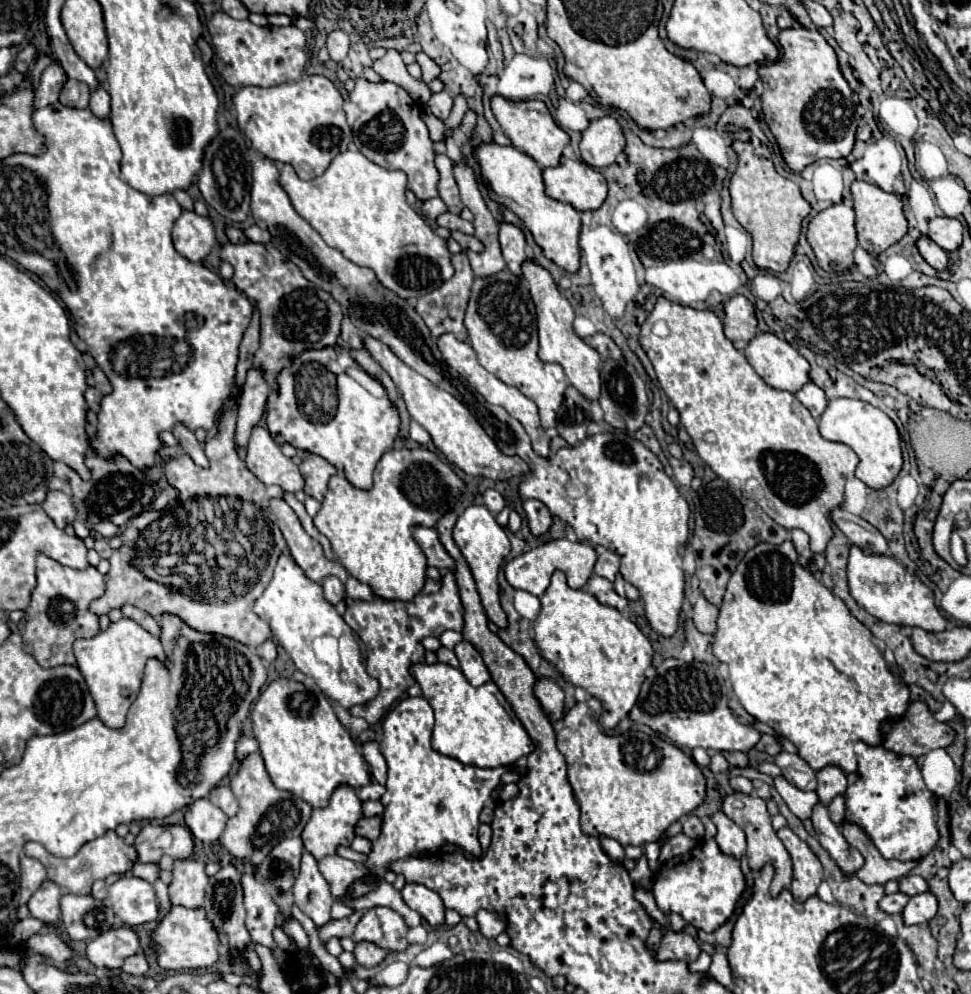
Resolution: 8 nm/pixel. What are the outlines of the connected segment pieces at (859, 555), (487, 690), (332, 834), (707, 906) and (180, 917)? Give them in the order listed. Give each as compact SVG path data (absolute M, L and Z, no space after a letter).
M851 546L849 566L849 592L871 616L881 622L897 626L917 626L929 632L943 632L947 620L935 606L935 594L915 574L909 574L901 562L891 556L867 556L857 546Z
M443 662L413 664L411 674L419 682L423 698L427 698L427 702L435 710L431 744L439 754L457 758L463 764L479 768L497 768L515 764L519 758L525 758L533 752L533 740L529 738L519 718L507 712L507 704L495 682L487 682L475 688L467 682L459 668Z
M339 786L327 808L315 808L311 814L311 820L307 822L301 838L305 844L305 850L311 852L315 856L315 860L321 860L325 856L333 856L337 854L339 846L351 846L353 838L355 838L355 824L363 818L363 810L361 810L361 800L357 798L355 790L351 786Z
M713 838L701 840L691 852L667 860L657 872L653 884L653 896L661 912L677 912L687 924L705 932L713 932L733 914L743 890L745 878L739 868L739 860L723 854Z
M173 906L171 912L155 928L153 940L159 948L159 966L165 970L209 968L219 958L217 930L213 930L213 926L209 926L209 918L203 908L189 910L185 906Z

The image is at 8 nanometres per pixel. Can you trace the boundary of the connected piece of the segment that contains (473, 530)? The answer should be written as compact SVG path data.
M469 506L457 520L455 528L453 528L453 540L459 546L463 558L467 560L471 574L475 578L477 584L477 592L481 596L481 604L489 616L489 620L493 624L497 624L499 628L507 628L507 614L501 608L501 600L499 600L499 584L497 584L497 574L499 568L505 560L505 556L509 554L511 546L509 546L509 538L503 532L503 528L497 524L495 516L485 508L485 506Z

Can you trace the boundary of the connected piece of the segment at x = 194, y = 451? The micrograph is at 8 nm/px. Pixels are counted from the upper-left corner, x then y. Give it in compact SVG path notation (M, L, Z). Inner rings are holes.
M177 422L177 426L173 428L173 436L175 436L177 442L181 444L181 448L193 458L195 464L199 464L199 466L203 466L203 468L209 466L209 462L207 462L207 458L205 458L205 452L203 452L203 446L197 442L193 430L189 430L185 424Z

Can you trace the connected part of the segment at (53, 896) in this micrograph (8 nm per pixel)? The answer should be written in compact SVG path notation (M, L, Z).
M45 880L41 884L41 890L37 890L33 898L29 898L27 902L31 916L41 922L57 922L61 916L59 898L61 898L61 888L55 882Z

